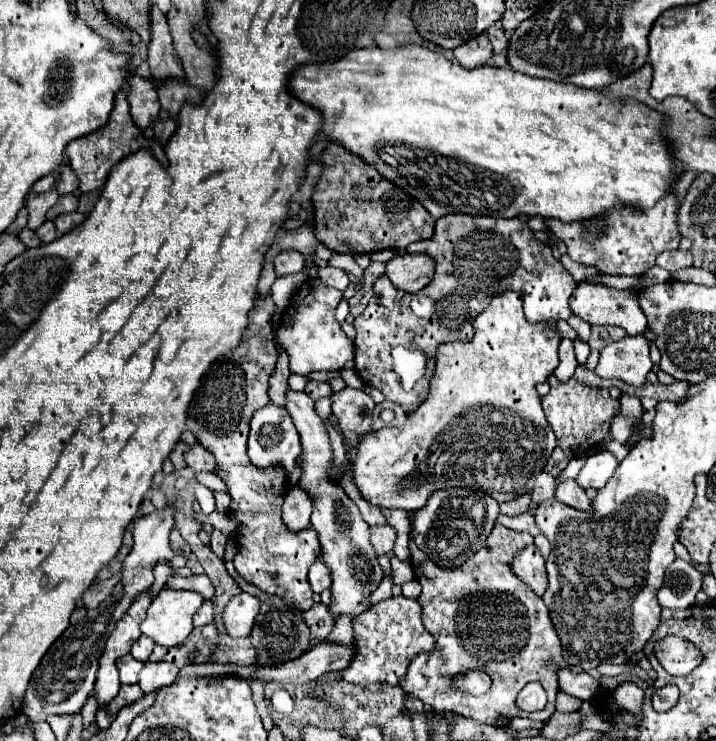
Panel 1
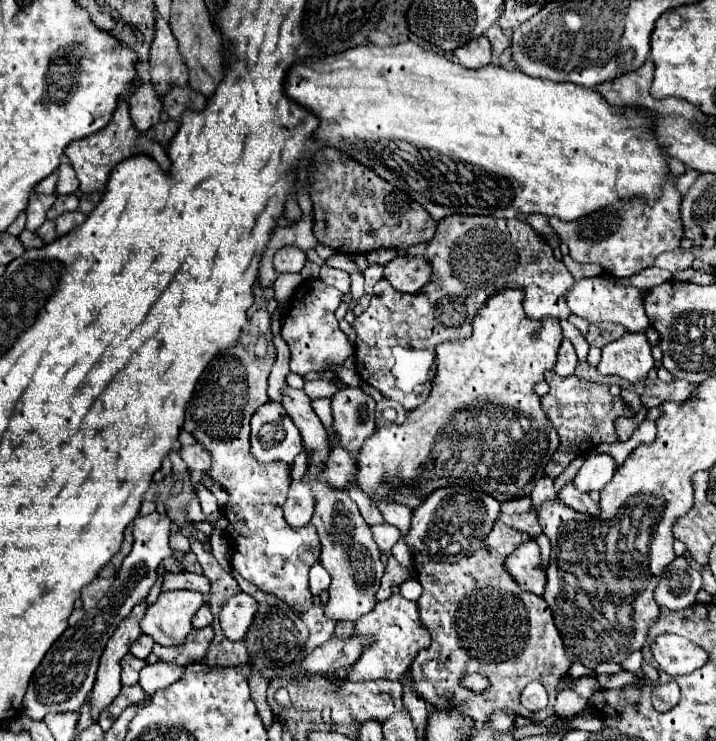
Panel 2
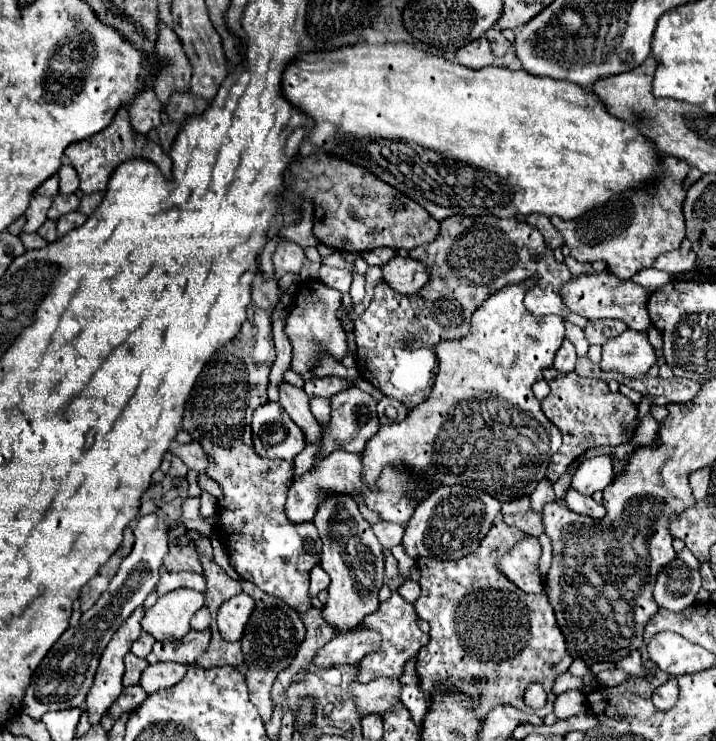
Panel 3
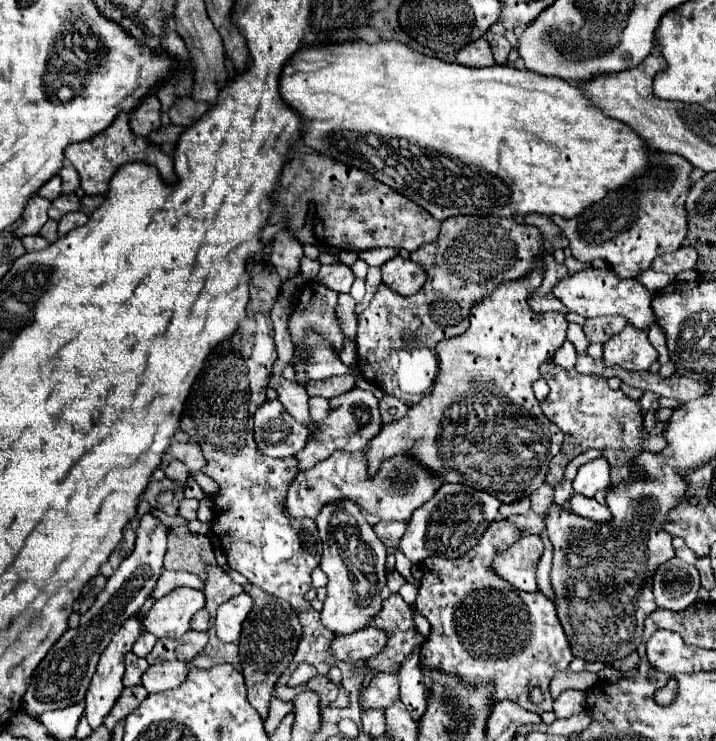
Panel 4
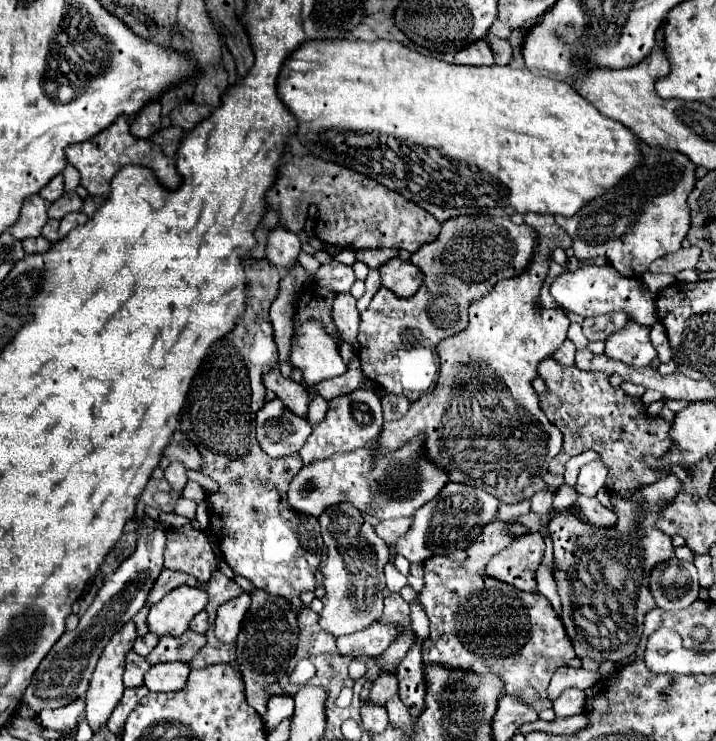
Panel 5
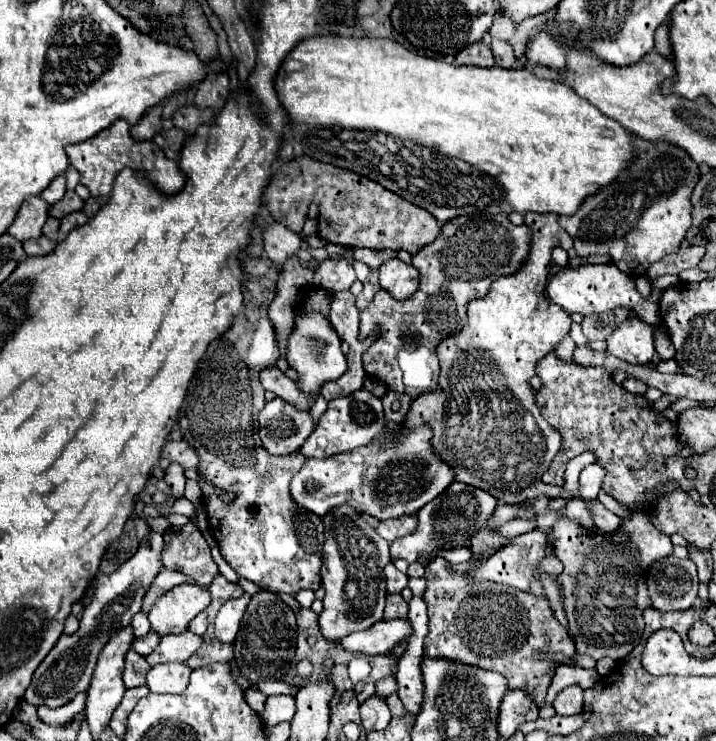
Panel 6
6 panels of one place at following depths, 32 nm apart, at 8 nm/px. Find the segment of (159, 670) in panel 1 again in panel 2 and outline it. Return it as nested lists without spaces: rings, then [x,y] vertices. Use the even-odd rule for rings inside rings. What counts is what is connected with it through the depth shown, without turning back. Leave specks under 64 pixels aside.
[[[156,662],[156,664],[146,664],[140,670],[140,686],[146,694],[154,694],[160,688],[166,688],[174,684],[182,676],[182,668],[176,664],[168,662]]]

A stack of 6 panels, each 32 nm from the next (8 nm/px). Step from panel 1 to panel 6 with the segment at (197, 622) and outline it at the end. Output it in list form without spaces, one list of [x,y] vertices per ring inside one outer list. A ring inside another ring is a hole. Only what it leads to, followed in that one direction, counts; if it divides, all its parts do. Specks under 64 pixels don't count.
[[[200,612],[192,622],[190,622],[190,626],[188,626],[188,630],[192,630],[194,634],[204,634],[206,632],[206,628],[208,628],[208,618],[206,618],[206,612]]]

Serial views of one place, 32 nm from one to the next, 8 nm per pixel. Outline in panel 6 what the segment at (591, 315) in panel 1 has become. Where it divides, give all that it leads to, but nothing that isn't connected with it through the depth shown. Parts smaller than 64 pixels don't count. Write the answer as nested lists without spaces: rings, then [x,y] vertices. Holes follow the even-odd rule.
[[[584,264],[578,268],[562,268],[548,282],[548,294],[554,304],[562,306],[566,312],[578,312],[582,316],[604,314],[614,308],[628,308],[638,320],[654,326],[660,322],[658,304],[650,298],[646,300],[638,290],[634,278],[620,272],[614,264]]]

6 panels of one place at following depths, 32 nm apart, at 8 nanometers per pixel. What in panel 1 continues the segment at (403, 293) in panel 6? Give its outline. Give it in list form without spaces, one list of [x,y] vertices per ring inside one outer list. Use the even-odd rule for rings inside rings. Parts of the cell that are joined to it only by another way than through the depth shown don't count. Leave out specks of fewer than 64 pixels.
[[[402,254],[386,264],[386,276],[404,292],[418,292],[428,286],[434,270],[434,258],[428,258],[428,254]]]

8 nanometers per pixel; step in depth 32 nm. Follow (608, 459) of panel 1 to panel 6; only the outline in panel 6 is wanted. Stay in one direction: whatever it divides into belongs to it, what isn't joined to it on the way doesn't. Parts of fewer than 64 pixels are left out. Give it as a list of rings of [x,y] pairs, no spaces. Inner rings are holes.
[[[598,462],[586,466],[580,472],[580,488],[578,488],[578,494],[584,496],[584,498],[596,498],[598,496],[598,490],[602,488],[604,476],[606,476],[606,472],[602,470],[602,466],[598,466]]]

